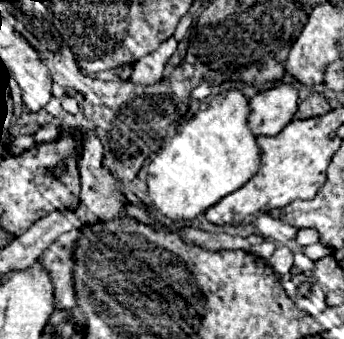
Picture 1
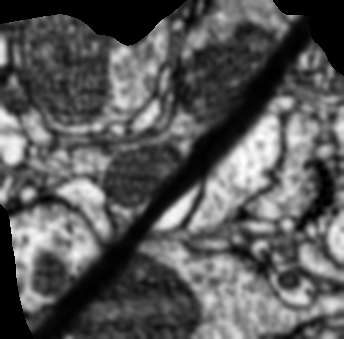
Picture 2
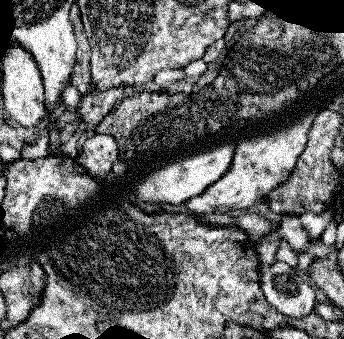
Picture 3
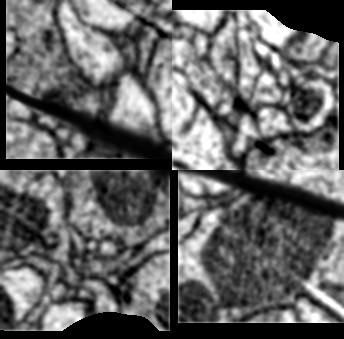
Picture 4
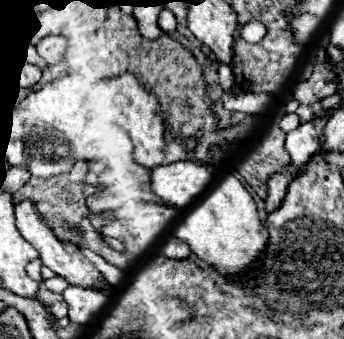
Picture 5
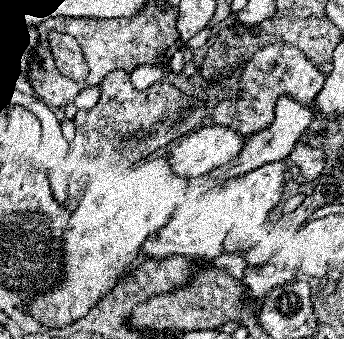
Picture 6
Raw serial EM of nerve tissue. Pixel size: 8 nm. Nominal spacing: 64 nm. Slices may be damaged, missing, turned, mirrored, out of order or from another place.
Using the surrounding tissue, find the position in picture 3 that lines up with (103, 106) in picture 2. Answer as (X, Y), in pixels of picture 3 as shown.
(149, 49)

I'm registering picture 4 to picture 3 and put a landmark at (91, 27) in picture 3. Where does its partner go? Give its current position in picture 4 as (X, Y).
(10, 249)

